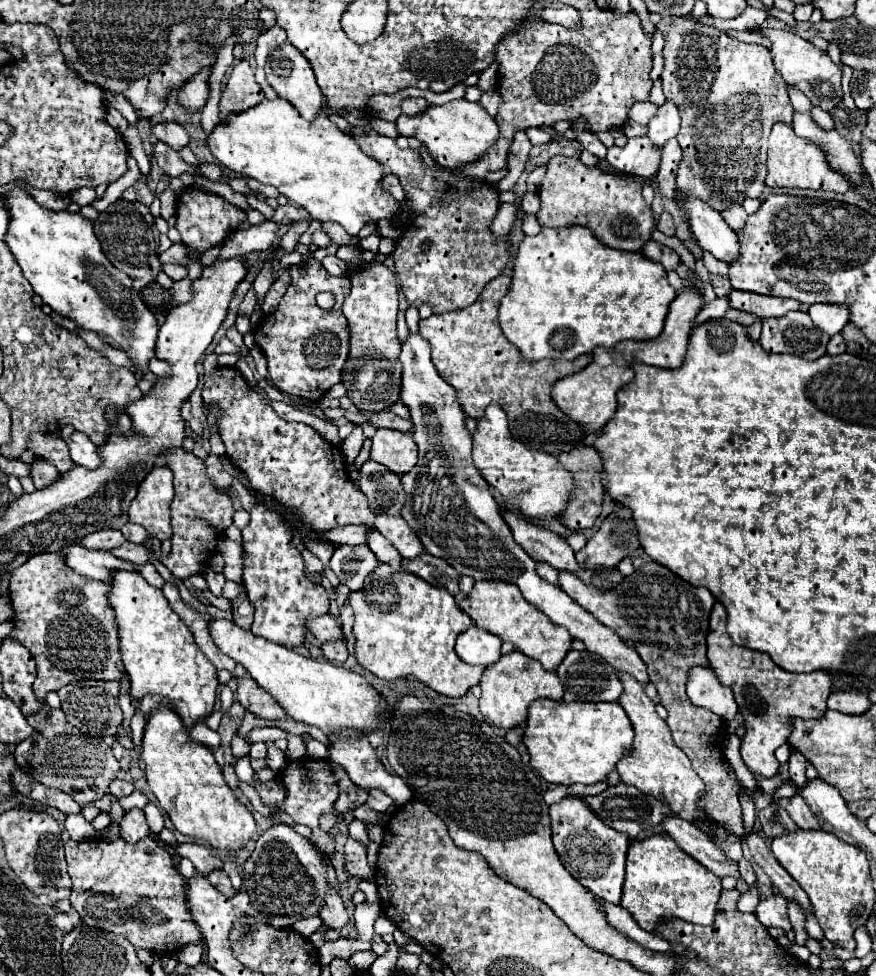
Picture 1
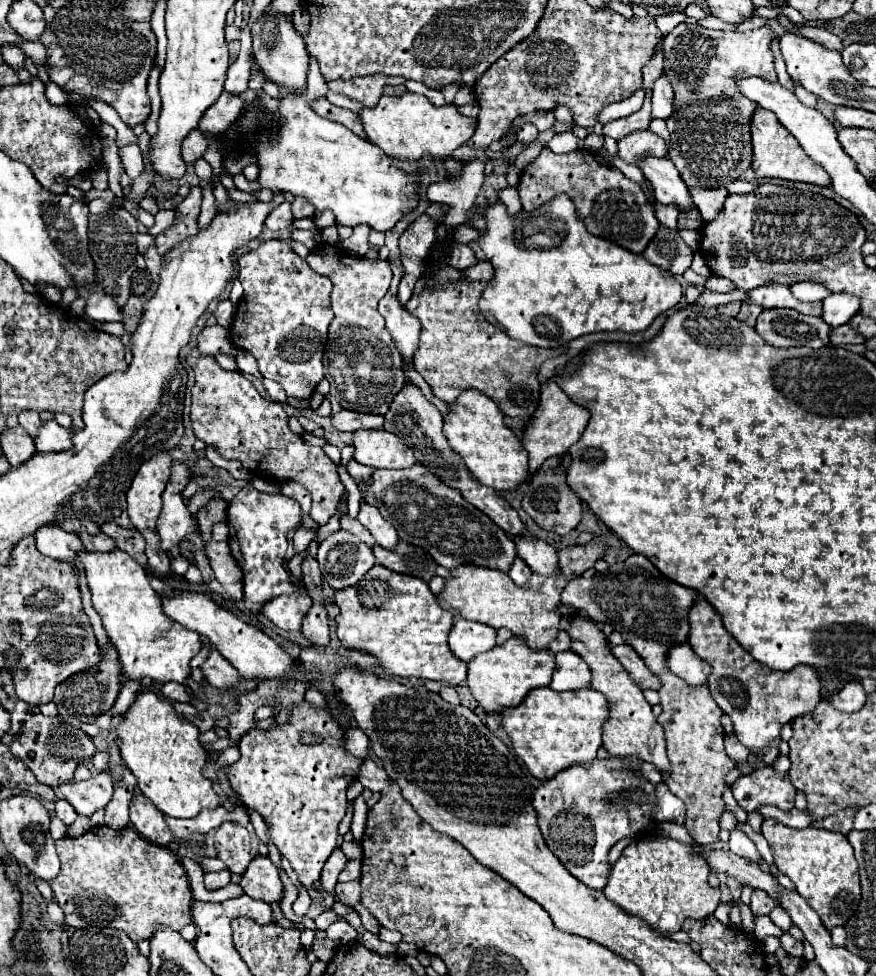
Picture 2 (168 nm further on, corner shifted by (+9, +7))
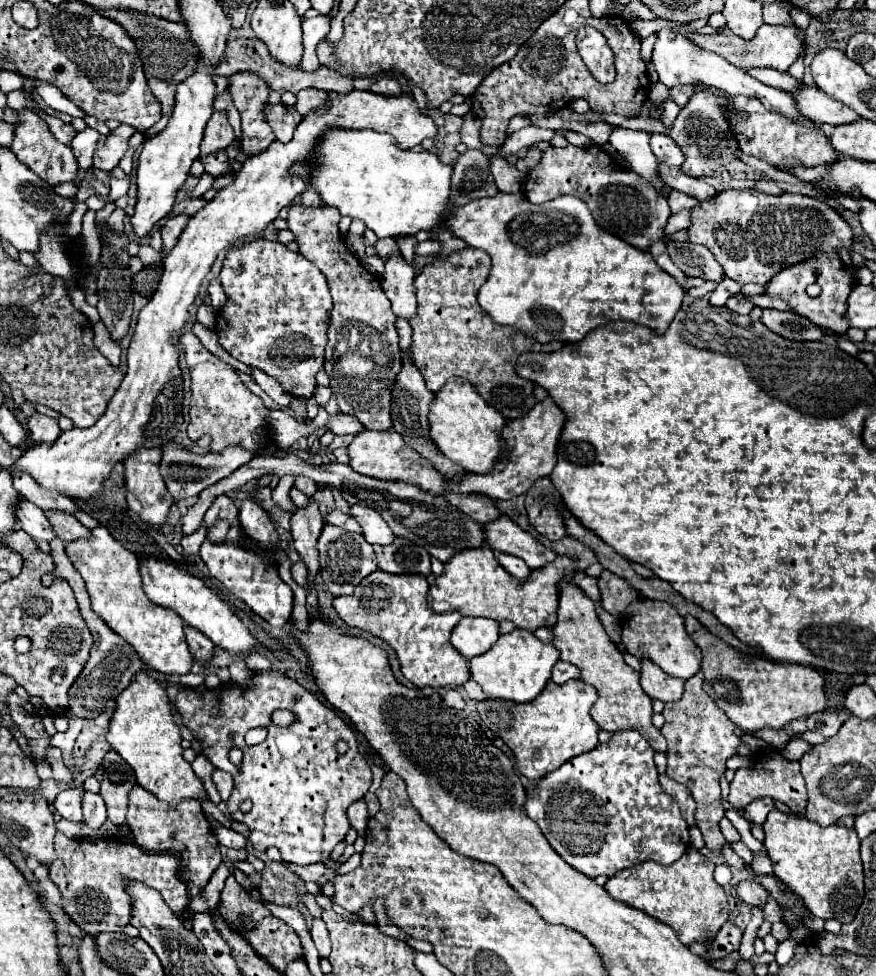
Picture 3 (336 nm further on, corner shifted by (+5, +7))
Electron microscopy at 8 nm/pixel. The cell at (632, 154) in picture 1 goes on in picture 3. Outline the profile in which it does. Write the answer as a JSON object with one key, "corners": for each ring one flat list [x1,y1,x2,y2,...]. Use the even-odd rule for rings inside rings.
{"corners":[[654,133,654,135,650,135,650,145,652,145,652,151,658,157,658,161,664,161,664,163,674,165,674,167,682,167,684,153,670,137]]}

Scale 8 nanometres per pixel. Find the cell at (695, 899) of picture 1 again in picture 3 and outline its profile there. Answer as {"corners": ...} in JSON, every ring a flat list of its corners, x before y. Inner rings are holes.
{"corners":[[690,847,674,865,662,867,654,861,644,861,636,867,622,869,608,879,604,889,616,901,622,901,646,915,670,925,678,939,690,947,692,943,714,941,714,935,728,921,728,899,724,889,714,881,714,863,698,849]]}

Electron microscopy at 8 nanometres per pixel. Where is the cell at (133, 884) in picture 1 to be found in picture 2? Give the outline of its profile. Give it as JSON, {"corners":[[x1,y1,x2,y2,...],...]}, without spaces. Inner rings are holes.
{"corners":[[94,827,80,837,58,839,56,851,62,863,62,871,50,885,56,901,66,915,68,925,76,929,114,927,124,931,134,943,140,943,154,935,154,925,166,925,174,931,180,931,192,921,190,903,194,897,178,855,166,847,146,841,132,827,124,827,120,831,114,831,110,827]]}

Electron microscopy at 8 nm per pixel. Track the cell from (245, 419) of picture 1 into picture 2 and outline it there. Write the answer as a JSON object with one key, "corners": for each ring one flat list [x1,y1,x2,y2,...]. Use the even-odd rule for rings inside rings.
{"corners":[[194,349,186,361,196,375,190,411,196,437,216,445,224,459,236,459,244,469,256,469,256,475,260,477,300,483,312,495,310,517,318,525,326,525,344,493,338,465,324,455,322,447,312,447,302,435,296,435,288,427,284,405,264,399,242,373,222,369,214,357,202,355,198,349]]}

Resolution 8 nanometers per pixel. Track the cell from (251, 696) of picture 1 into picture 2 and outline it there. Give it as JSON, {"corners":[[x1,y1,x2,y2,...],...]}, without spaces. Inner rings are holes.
{"corners":[[212,647,208,661,202,665,204,677,212,687,218,687,222,691,232,689,236,683,240,683,240,675,238,671]]}

